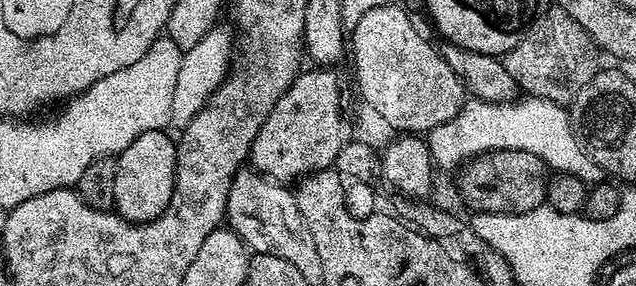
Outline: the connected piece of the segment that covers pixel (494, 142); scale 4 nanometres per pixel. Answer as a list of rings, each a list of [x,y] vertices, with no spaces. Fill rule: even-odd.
[[[520,96],[511,102],[484,102],[480,98],[469,97],[454,118],[427,131],[426,141],[432,154],[432,161],[436,164],[440,164],[443,158],[471,160],[477,154],[490,150],[525,150],[534,152],[534,156],[541,158],[545,166],[559,168],[564,172],[592,172],[597,169],[594,160],[584,151],[584,144],[577,135],[576,127],[572,125],[569,111],[561,103],[551,102],[545,98]]]

